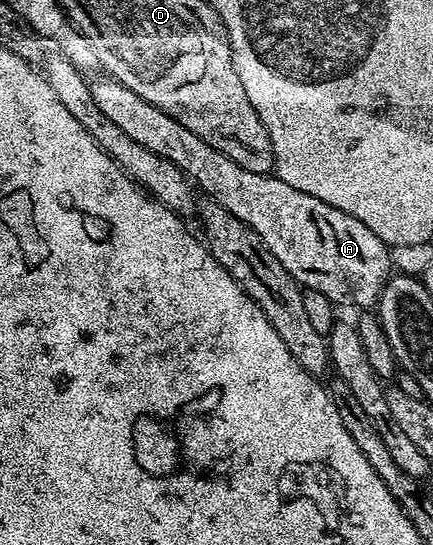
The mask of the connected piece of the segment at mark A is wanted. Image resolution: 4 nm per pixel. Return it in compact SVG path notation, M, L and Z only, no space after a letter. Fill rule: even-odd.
M103 76L100 82L92 81L90 89L97 107L101 108L101 111L105 112L105 116L113 120L113 123L117 124L117 127L121 128L130 139L137 141L142 148L147 148L149 152L171 161L199 190L201 188L207 193L204 195L210 201L229 208L229 212L233 212L233 216L237 216L237 220L249 224L249 228L253 228L253 232L257 232L257 236L261 236L261 240L269 248L269 252L273 252L273 256L277 256L277 260L281 260L281 268L285 268L285 272L289 272L289 276L293 276L300 287L316 289L339 308L341 306L371 308L376 305L383 285L393 274L391 252L387 243L380 240L369 228L365 228L365 224L361 224L361 220L285 184L277 176L243 170L233 160L229 160L224 154L217 152L217 148L205 144L205 140L201 140L201 136L193 136L193 132L189 132L189 128L182 126L173 116L161 112L161 108L153 108L153 104L149 104L141 96L137 96L137 92L125 88L125 84L121 84L115 78Z

